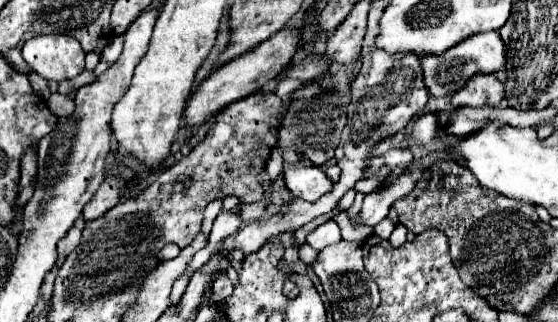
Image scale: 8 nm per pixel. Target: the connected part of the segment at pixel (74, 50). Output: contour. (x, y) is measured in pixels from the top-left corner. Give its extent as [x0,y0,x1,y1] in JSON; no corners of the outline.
[22,34,86,82]

